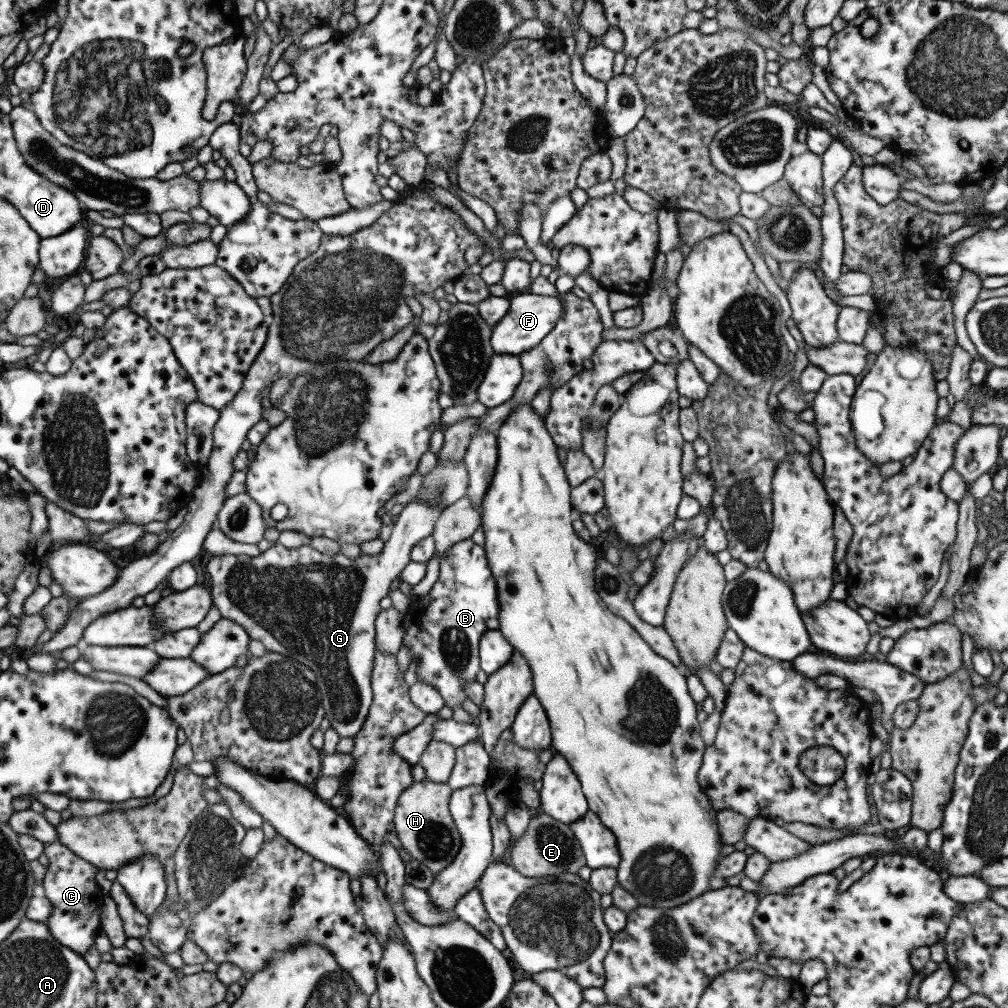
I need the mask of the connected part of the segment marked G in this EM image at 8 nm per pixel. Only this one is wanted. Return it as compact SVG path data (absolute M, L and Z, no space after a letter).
M413 500L403 507L392 524L389 539L374 555L361 553L353 560L341 553L329 556L309 546L284 548L276 542L253 557L242 554L211 556L205 566L211 582L211 601L219 610L220 618L237 623L250 639L259 640L266 651L296 660L314 672L324 717L339 737L352 737L358 732L371 704L374 620L382 610L379 602L389 595L389 584L410 561L411 548L432 534L435 519L443 510L440 505L427 507L424 502Z

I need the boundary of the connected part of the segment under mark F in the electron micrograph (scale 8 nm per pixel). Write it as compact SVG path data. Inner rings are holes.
M519 293L508 300L509 308L495 325L491 326L489 344L491 353L519 356L533 348L555 326L563 314L563 302L555 296Z

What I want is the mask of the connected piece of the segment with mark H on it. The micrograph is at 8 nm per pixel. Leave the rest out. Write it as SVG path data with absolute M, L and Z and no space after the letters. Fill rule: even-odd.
M423 779L413 782L397 798L393 826L395 836L410 858L427 866L432 873L441 872L451 863L460 846L460 836L449 814L448 800L451 788L447 783Z

